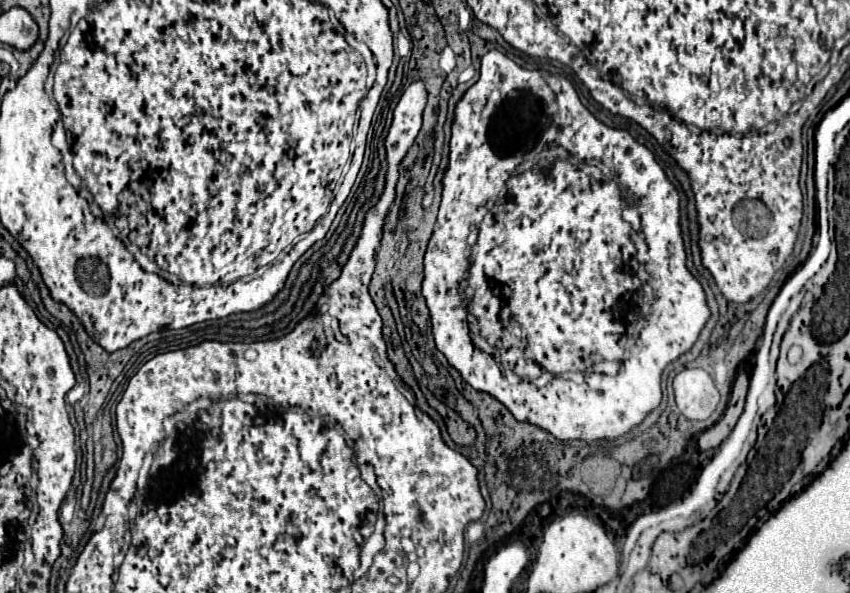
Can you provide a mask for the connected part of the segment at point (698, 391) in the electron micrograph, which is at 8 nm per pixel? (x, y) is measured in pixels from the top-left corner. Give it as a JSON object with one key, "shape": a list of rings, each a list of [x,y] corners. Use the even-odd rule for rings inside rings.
{"shape":[[[702,368],[682,370],[674,378],[676,406],[688,420],[706,420],[718,406],[720,394],[712,376]]]}

